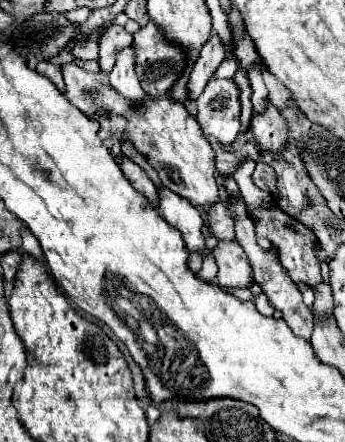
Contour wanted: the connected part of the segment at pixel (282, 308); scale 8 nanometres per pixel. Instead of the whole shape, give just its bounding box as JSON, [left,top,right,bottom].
[228,192,312,338]

